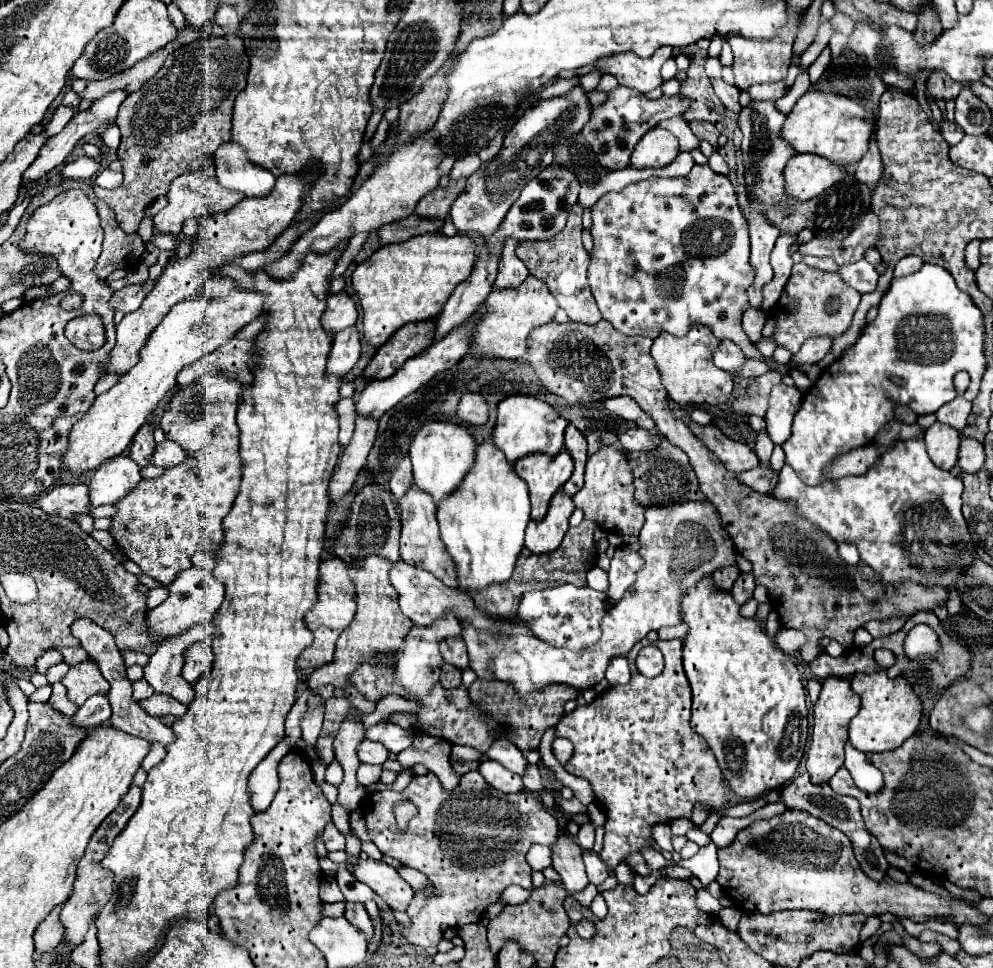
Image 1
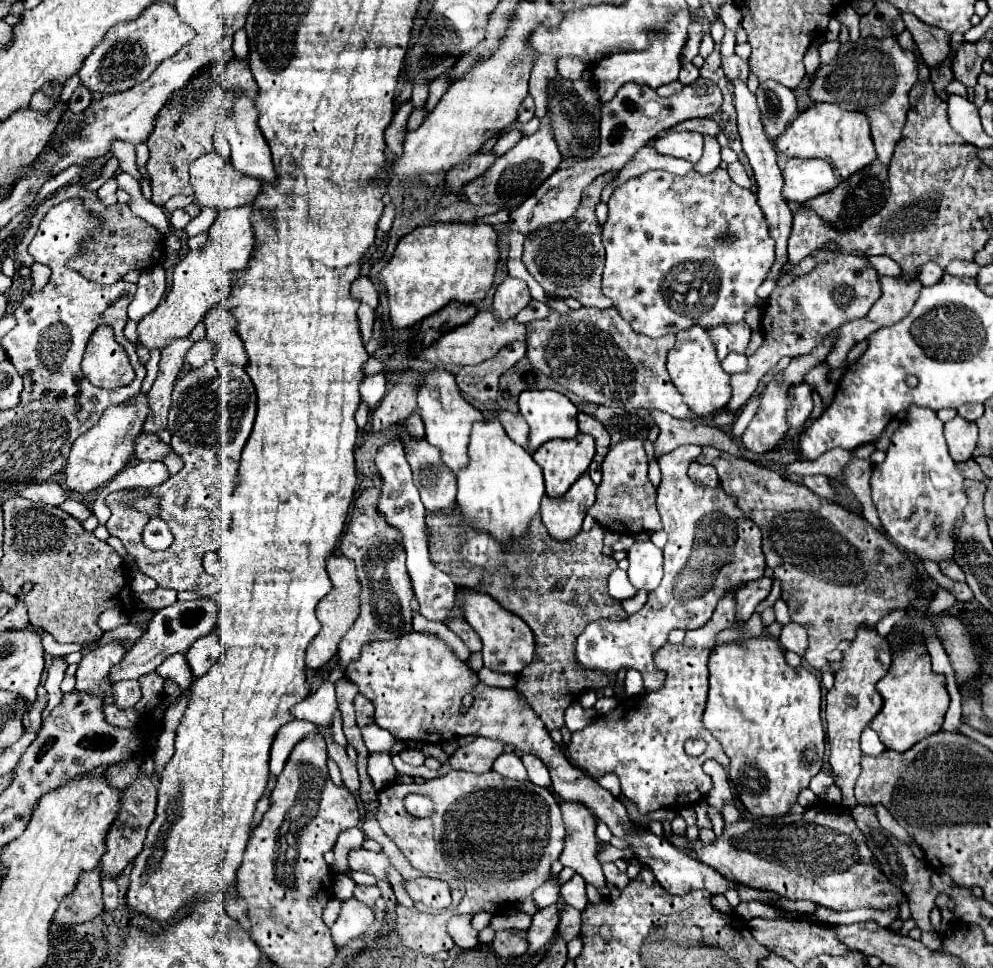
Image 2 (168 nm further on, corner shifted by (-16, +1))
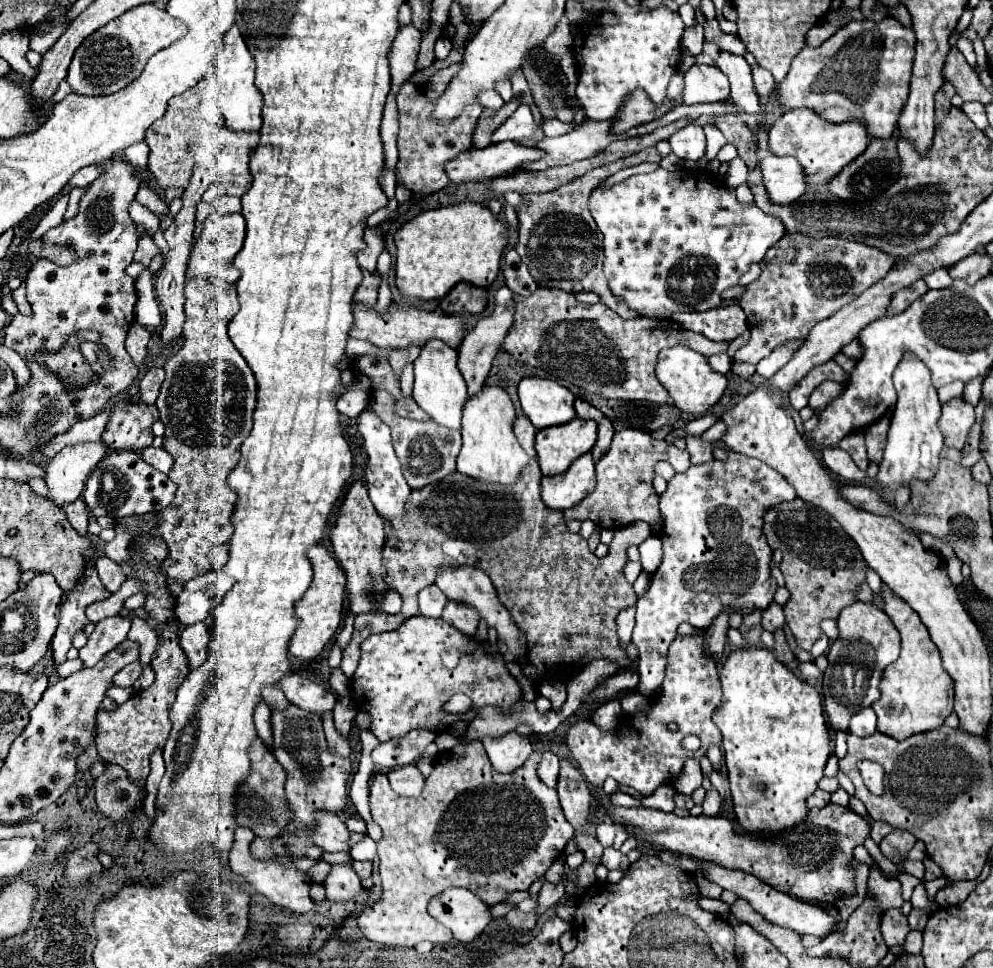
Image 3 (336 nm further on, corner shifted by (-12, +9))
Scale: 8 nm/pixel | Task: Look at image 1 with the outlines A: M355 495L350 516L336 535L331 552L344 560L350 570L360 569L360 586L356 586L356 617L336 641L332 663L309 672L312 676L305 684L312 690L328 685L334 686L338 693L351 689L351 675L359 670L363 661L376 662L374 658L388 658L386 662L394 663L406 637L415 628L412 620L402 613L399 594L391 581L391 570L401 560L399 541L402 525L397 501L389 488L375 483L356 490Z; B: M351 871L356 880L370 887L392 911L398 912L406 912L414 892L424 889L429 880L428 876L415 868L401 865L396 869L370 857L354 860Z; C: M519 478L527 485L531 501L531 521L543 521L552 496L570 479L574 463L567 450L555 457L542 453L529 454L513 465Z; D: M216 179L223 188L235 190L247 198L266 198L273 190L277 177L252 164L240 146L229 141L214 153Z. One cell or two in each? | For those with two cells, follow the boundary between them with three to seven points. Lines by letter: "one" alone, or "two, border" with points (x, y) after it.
A: one
B: two, border (397, 869), (398, 874), (414, 891)
C: one
D: one

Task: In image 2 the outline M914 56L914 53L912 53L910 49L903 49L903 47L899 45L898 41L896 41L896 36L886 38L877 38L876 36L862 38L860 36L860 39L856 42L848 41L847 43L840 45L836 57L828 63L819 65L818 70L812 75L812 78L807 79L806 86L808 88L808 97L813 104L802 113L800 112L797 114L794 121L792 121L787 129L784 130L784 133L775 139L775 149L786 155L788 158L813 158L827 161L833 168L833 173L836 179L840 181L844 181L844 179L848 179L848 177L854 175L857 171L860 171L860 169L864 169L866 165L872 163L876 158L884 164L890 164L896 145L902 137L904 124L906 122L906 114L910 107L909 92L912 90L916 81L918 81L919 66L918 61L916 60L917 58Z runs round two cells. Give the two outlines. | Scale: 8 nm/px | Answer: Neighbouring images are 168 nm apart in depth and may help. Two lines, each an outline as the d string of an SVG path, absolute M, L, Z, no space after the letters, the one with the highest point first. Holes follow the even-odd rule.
M896 36L866 37L840 45L838 54L807 79L808 97L813 104L832 103L847 111L860 112L868 118L877 159L890 164L902 137L910 107L909 92L918 81L918 61L910 49L903 49Z
M832 103L812 104L797 114L777 139L775 149L788 158L813 158L827 161L837 180L844 181L876 160L868 118L860 112L847 111Z

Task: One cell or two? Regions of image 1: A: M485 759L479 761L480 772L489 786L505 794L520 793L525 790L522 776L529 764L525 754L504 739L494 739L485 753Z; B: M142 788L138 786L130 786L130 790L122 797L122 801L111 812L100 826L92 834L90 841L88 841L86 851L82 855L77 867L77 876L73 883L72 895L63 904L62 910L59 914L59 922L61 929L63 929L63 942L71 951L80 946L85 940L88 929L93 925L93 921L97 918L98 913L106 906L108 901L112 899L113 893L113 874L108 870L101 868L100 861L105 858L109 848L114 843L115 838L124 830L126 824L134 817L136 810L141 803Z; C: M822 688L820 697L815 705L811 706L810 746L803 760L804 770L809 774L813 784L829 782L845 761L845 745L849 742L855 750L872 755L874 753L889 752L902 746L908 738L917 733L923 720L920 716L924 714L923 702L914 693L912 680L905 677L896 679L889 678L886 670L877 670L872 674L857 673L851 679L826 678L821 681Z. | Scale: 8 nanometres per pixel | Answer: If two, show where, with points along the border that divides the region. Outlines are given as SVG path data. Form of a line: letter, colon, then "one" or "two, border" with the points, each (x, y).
A: two, border (486, 758), (498, 761), (521, 776)
B: one
C: two, border (849, 679), (851, 689), (860, 699), (860, 705), (858, 711), (847, 724), (848, 741)

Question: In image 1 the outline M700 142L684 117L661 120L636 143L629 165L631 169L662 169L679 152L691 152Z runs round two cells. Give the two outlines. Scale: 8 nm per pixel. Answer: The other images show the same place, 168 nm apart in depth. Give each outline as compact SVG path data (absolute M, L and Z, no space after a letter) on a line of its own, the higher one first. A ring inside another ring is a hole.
M684 117L661 120L657 127L668 130L677 138L681 152L691 152L694 148L699 147L701 141L694 135Z
M659 127L648 130L636 143L630 157L631 169L662 169L681 152L677 138Z

